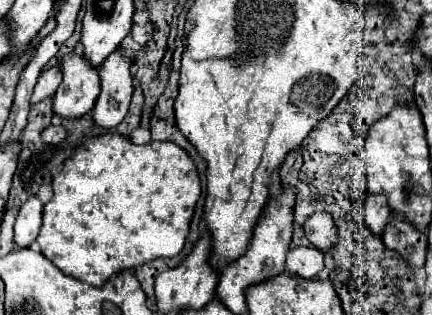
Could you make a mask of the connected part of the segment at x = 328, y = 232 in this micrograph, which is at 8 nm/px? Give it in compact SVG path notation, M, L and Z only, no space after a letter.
M329 213L311 215L307 219L307 223L305 223L305 235L319 251L329 251L339 241L335 221L333 221L333 217Z

